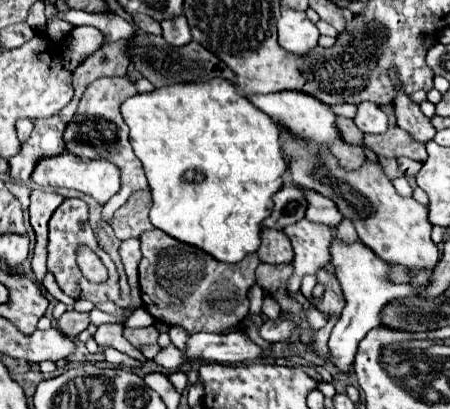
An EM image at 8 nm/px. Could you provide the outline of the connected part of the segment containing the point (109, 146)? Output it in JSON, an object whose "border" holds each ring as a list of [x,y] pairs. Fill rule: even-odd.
{"border":[[[119,76],[119,78],[97,78],[83,94],[77,114],[69,122],[65,130],[65,144],[67,150],[81,156],[81,158],[103,158],[111,160],[113,164],[119,166],[123,172],[123,186],[121,190],[103,206],[103,220],[109,220],[117,208],[121,208],[127,198],[137,192],[137,190],[147,190],[147,178],[143,174],[143,166],[139,158],[133,154],[131,142],[129,142],[129,128],[121,118],[119,106],[137,94],[135,82],[129,76]]]}

